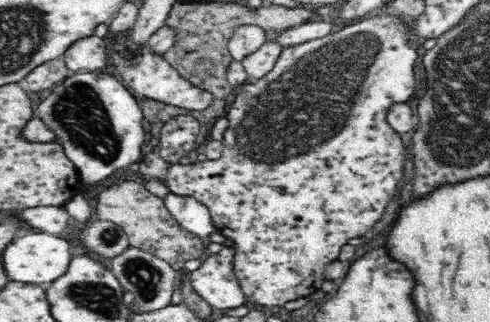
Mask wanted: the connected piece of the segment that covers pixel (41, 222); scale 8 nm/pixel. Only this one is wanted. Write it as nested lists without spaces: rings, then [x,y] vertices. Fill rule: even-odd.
[[[65,204],[22,209],[17,214],[30,231],[42,231],[53,235],[60,235],[64,229],[72,232],[67,224],[69,214]]]

